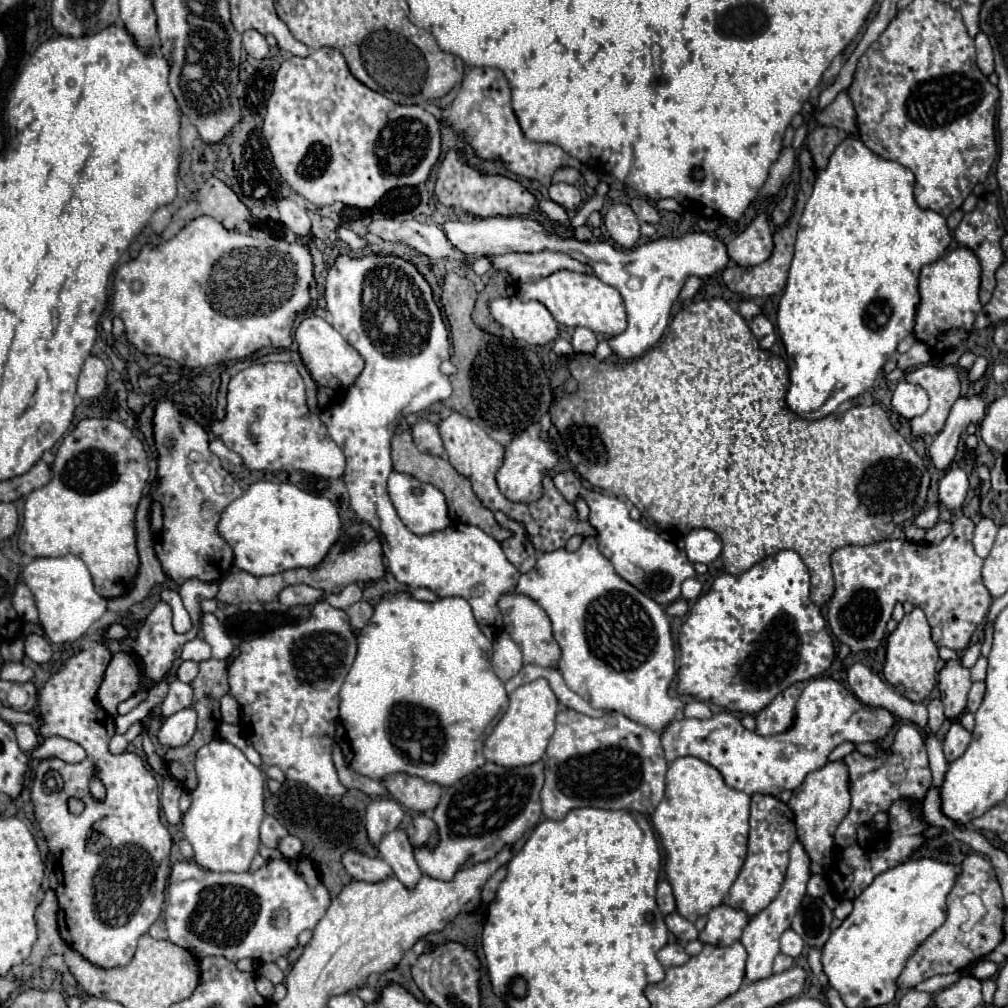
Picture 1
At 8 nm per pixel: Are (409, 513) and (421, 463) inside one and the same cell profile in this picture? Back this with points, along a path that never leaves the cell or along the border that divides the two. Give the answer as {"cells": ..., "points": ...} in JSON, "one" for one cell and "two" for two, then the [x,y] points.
{"cells":"two","points":[[393,471],[411,474],[418,480],[439,488],[446,497],[449,517],[454,522]]}

